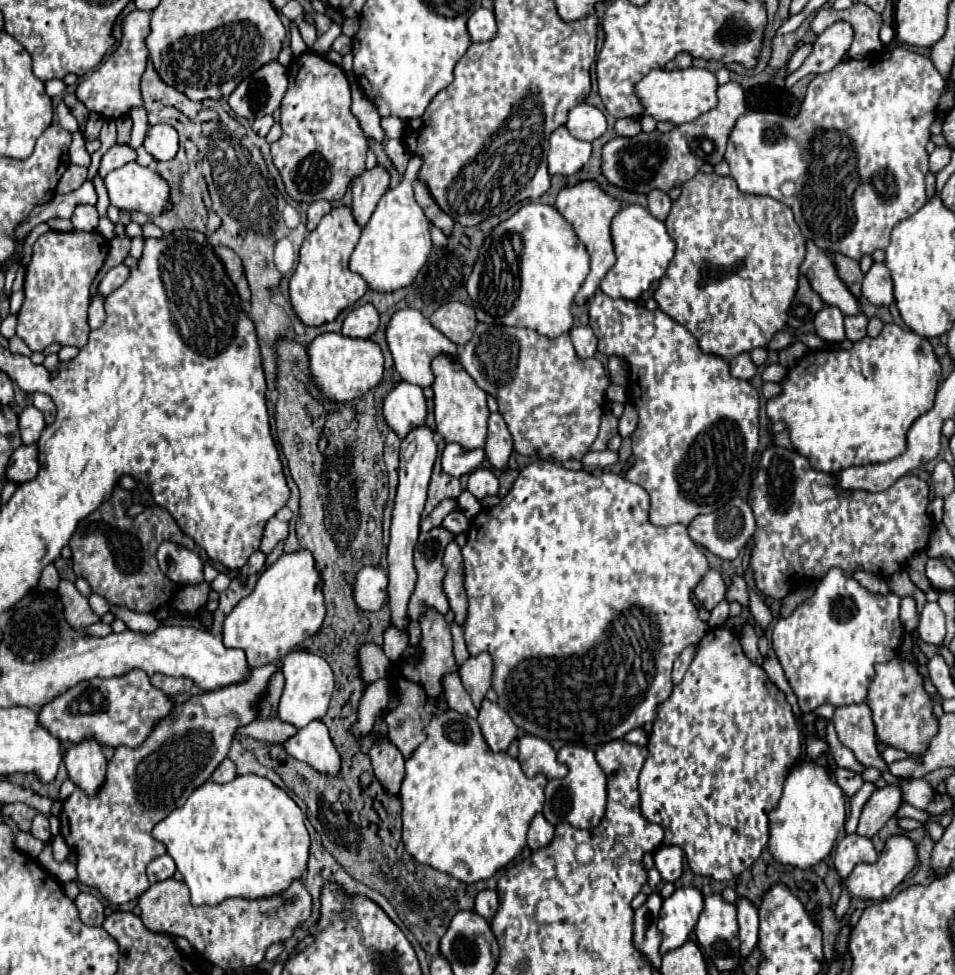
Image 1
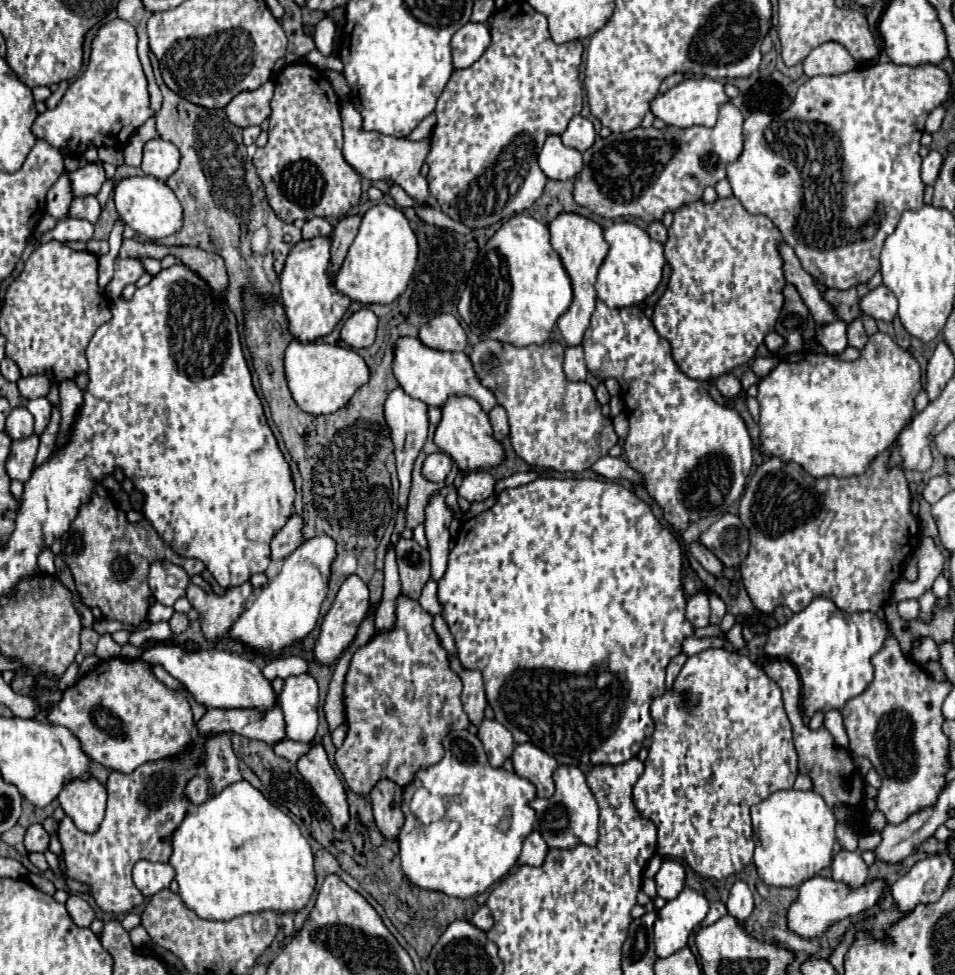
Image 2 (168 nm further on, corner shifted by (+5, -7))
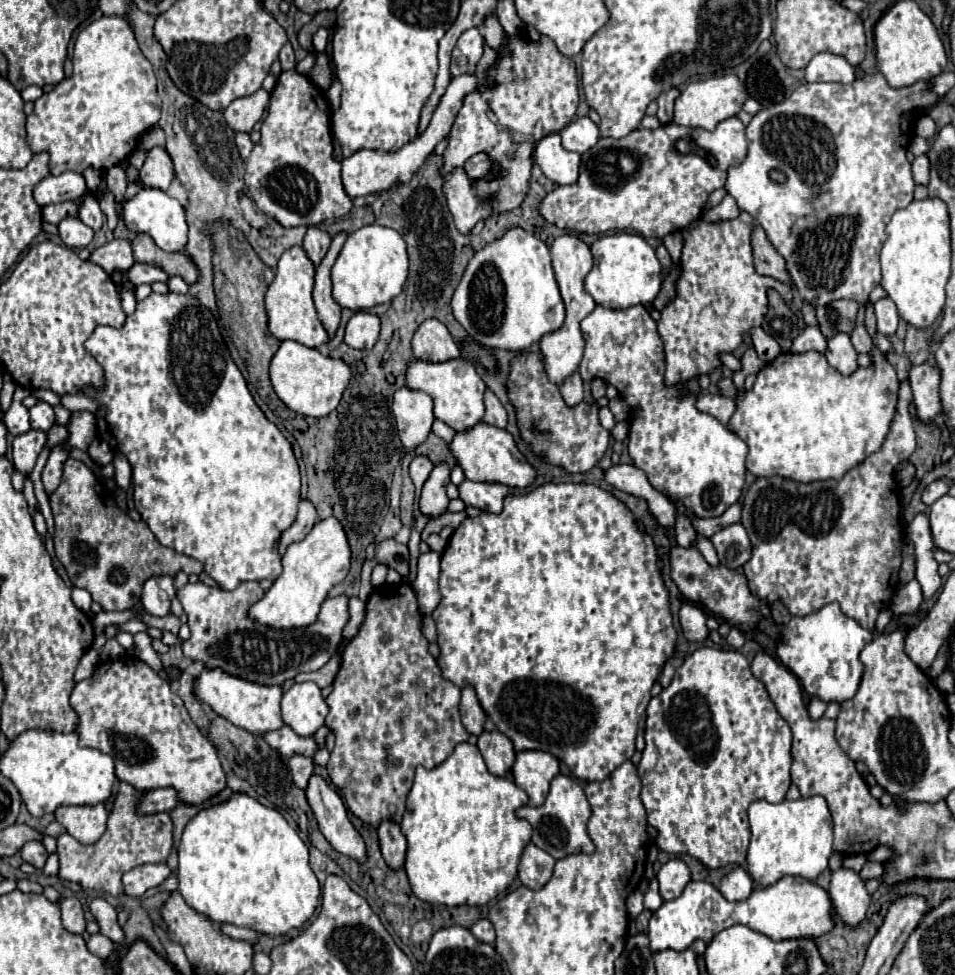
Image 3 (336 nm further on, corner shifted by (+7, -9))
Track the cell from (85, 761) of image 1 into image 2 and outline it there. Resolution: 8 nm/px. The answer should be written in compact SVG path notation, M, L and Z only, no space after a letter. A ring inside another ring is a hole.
M91 777L89 781L71 781L59 793L59 803L67 817L85 833L95 833L105 815L107 791Z

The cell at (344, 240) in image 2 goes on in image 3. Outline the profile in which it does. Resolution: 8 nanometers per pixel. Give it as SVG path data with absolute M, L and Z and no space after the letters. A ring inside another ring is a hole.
M341 231L333 237L331 247L327 251L327 255L323 257L323 261L317 267L317 275L315 275L315 289L313 289L313 301L315 301L315 309L317 315L321 319L321 323L327 327L329 337L335 335L337 327L339 327L339 319L341 319L341 307L339 303L333 299L331 295L331 269L335 265L335 259L343 247L347 239L347 233Z

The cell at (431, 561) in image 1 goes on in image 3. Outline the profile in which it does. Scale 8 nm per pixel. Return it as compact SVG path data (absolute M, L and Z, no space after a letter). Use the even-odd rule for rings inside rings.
M387 539L377 547L375 561L371 563L379 563L379 561L387 563L391 569L395 569L403 577L403 581L409 583L409 559L411 555L409 555L407 545L401 545L395 539Z

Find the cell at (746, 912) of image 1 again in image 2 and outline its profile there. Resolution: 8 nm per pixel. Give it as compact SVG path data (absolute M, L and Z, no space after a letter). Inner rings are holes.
M739 879L729 889L727 909L739 923L745 923L745 919L751 915L751 911L753 911L753 893L751 893L751 889L745 881Z

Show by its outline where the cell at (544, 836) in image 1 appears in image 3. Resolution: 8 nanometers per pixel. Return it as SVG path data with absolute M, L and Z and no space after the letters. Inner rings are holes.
M527 843L519 861L519 879L525 887L539 889L551 879L553 865L555 859L547 851L535 847L533 843Z

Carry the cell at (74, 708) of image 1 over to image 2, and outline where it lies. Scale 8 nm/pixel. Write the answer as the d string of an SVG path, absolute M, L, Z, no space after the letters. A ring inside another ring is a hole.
M113 657L97 663L97 667L81 677L73 687L65 691L59 705L49 711L49 723L67 727L75 737L79 737L83 751L97 763L111 771L133 773L145 761L161 761L165 757L179 757L193 747L193 713L183 691L173 691L153 677L151 665L145 661L125 661Z

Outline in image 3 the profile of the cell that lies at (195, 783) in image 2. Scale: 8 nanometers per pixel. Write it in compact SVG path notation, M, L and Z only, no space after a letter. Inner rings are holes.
M173 787L165 789L151 789L143 795L143 803L139 803L139 811L143 813L159 813L171 811L179 805L179 791Z

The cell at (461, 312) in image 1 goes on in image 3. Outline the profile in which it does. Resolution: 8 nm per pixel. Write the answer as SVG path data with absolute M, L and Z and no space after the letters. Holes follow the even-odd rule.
M427 319L413 335L413 355L423 361L449 361L461 357L459 345L451 337L445 323L439 319Z

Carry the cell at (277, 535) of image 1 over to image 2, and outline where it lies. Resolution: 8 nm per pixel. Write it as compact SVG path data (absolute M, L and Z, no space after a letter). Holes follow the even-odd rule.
M291 515L285 527L271 541L271 559L281 561L303 543L303 517Z

